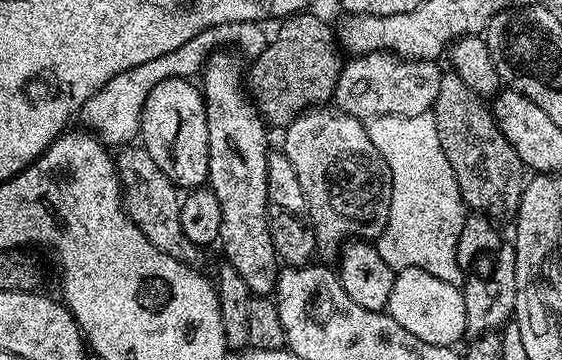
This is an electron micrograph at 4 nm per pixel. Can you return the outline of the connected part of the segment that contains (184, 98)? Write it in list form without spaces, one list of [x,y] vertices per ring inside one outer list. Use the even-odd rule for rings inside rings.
[[[167,78],[161,83],[155,84],[147,96],[145,107],[142,110],[141,129],[139,135],[140,145],[163,168],[163,172],[171,179],[173,185],[178,188],[201,188],[209,180],[209,150],[207,116],[205,115],[205,101],[202,91],[196,85],[193,86],[189,78]]]

